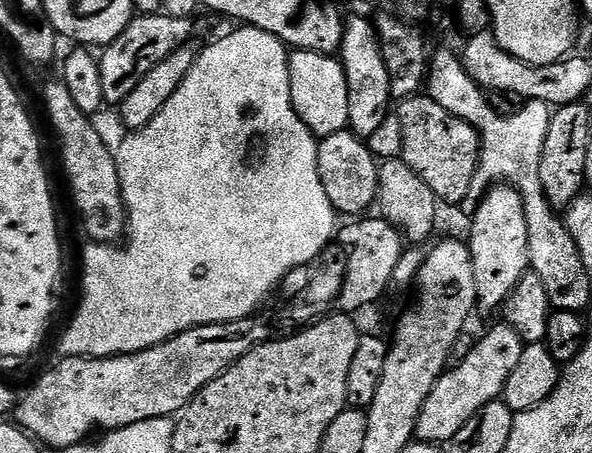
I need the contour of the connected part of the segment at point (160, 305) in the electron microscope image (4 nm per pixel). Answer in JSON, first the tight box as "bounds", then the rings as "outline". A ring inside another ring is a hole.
{"bounds":[58,25,336,358],"outline":[[[239,25],[231,32],[227,38],[222,38],[219,42],[214,42],[206,51],[199,53],[195,57],[190,76],[184,80],[184,84],[180,84],[180,88],[176,88],[176,92],[172,92],[172,100],[168,100],[168,104],[164,104],[164,108],[160,108],[160,112],[156,116],[156,120],[152,120],[152,124],[148,124],[144,128],[127,133],[126,139],[114,150],[114,159],[116,160],[116,168],[120,172],[120,188],[124,196],[124,204],[126,205],[126,232],[124,235],[124,244],[90,244],[87,250],[82,254],[82,303],[78,306],[78,311],[74,314],[74,319],[70,322],[70,327],[62,334],[58,346],[61,352],[67,358],[111,358],[112,356],[124,356],[127,352],[135,354],[136,352],[144,352],[148,348],[156,348],[156,344],[164,344],[168,340],[172,340],[176,336],[180,336],[180,332],[188,332],[197,326],[207,326],[208,324],[228,324],[232,320],[244,320],[251,317],[255,313],[254,310],[270,293],[277,291],[281,287],[290,273],[296,268],[300,268],[304,264],[308,264],[312,259],[317,258],[327,246],[331,245],[332,239],[336,234],[336,225],[334,226],[334,218],[336,211],[328,200],[328,195],[324,190],[320,180],[320,172],[317,171],[317,150],[319,139],[315,138],[313,132],[307,128],[300,120],[300,116],[296,116],[296,112],[292,108],[292,96],[290,95],[290,81],[288,80],[288,64],[290,63],[290,50],[287,45],[276,36],[270,35],[266,31],[262,31],[258,27],[249,25]]]}

